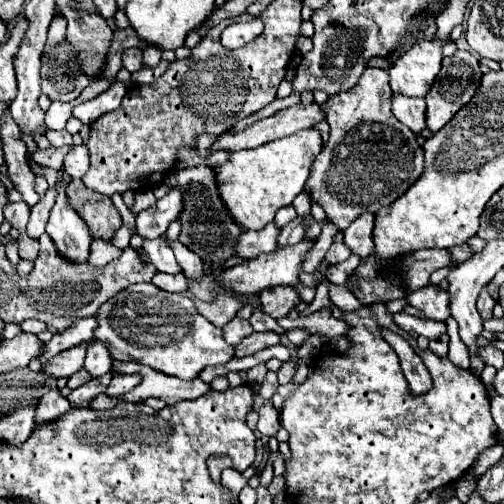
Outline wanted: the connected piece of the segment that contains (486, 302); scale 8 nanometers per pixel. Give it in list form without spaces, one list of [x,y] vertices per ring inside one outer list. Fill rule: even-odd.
[[[484,285],[482,291],[480,291],[480,297],[478,297],[478,313],[480,313],[482,319],[490,319],[490,317],[492,317],[492,307],[494,307],[494,303],[496,303],[496,301],[492,299],[488,287]]]

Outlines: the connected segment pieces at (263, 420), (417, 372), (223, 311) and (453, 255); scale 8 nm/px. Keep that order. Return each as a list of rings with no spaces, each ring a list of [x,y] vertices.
[[[256,393],[254,411],[258,411],[258,415],[260,415],[258,431],[260,431],[264,437],[276,435],[276,431],[280,429],[280,417],[278,417],[278,411],[274,409],[274,405],[272,405],[270,401],[262,401],[262,399],[258,397],[258,393]]]
[[[382,329],[382,335],[386,337],[386,341],[392,345],[396,355],[400,357],[400,365],[402,365],[404,377],[408,379],[410,391],[416,395],[428,391],[432,387],[432,379],[430,379],[430,373],[424,367],[422,359],[412,351],[412,347],[406,341],[402,341],[400,335],[396,335],[388,329]]]
[[[190,291],[184,293],[188,299],[194,301],[196,309],[200,315],[204,315],[212,325],[216,327],[224,327],[230,319],[236,317],[238,309],[242,309],[242,301],[232,299],[228,295],[218,295],[216,301],[200,301],[198,297],[194,297]]]
[[[468,245],[452,247],[452,249],[448,249],[448,251],[450,251],[450,261],[452,261],[452,263],[460,263],[460,261],[466,261],[468,257],[472,257],[472,251],[468,249]]]

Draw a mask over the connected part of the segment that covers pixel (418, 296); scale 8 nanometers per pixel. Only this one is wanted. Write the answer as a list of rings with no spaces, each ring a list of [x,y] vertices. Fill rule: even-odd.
[[[426,285],[414,293],[408,293],[408,305],[416,307],[420,313],[424,313],[432,321],[446,323],[448,313],[448,295],[444,291],[438,291],[434,285]]]

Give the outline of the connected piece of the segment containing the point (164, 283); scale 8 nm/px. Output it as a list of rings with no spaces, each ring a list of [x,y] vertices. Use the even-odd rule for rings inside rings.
[[[156,273],[152,283],[164,291],[170,291],[170,293],[182,293],[188,289],[188,279],[184,277],[184,273],[176,273],[176,275]]]

